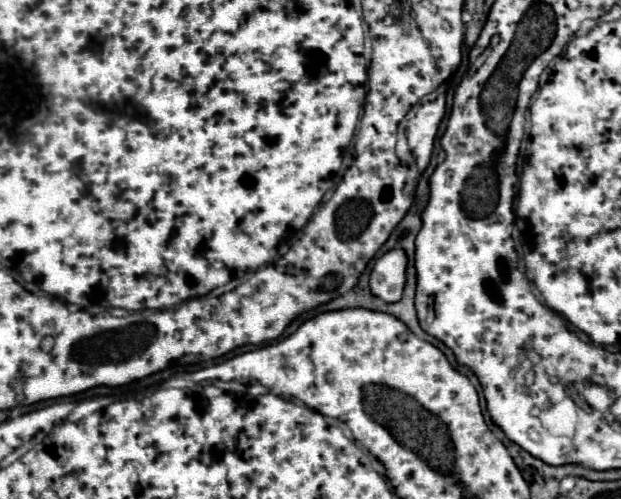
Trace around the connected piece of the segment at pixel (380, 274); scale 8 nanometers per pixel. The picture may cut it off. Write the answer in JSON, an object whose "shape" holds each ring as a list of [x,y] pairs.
{"shape":[[[394,248],[380,256],[370,274],[370,290],[384,302],[398,302],[406,284],[408,256],[402,248]]]}

